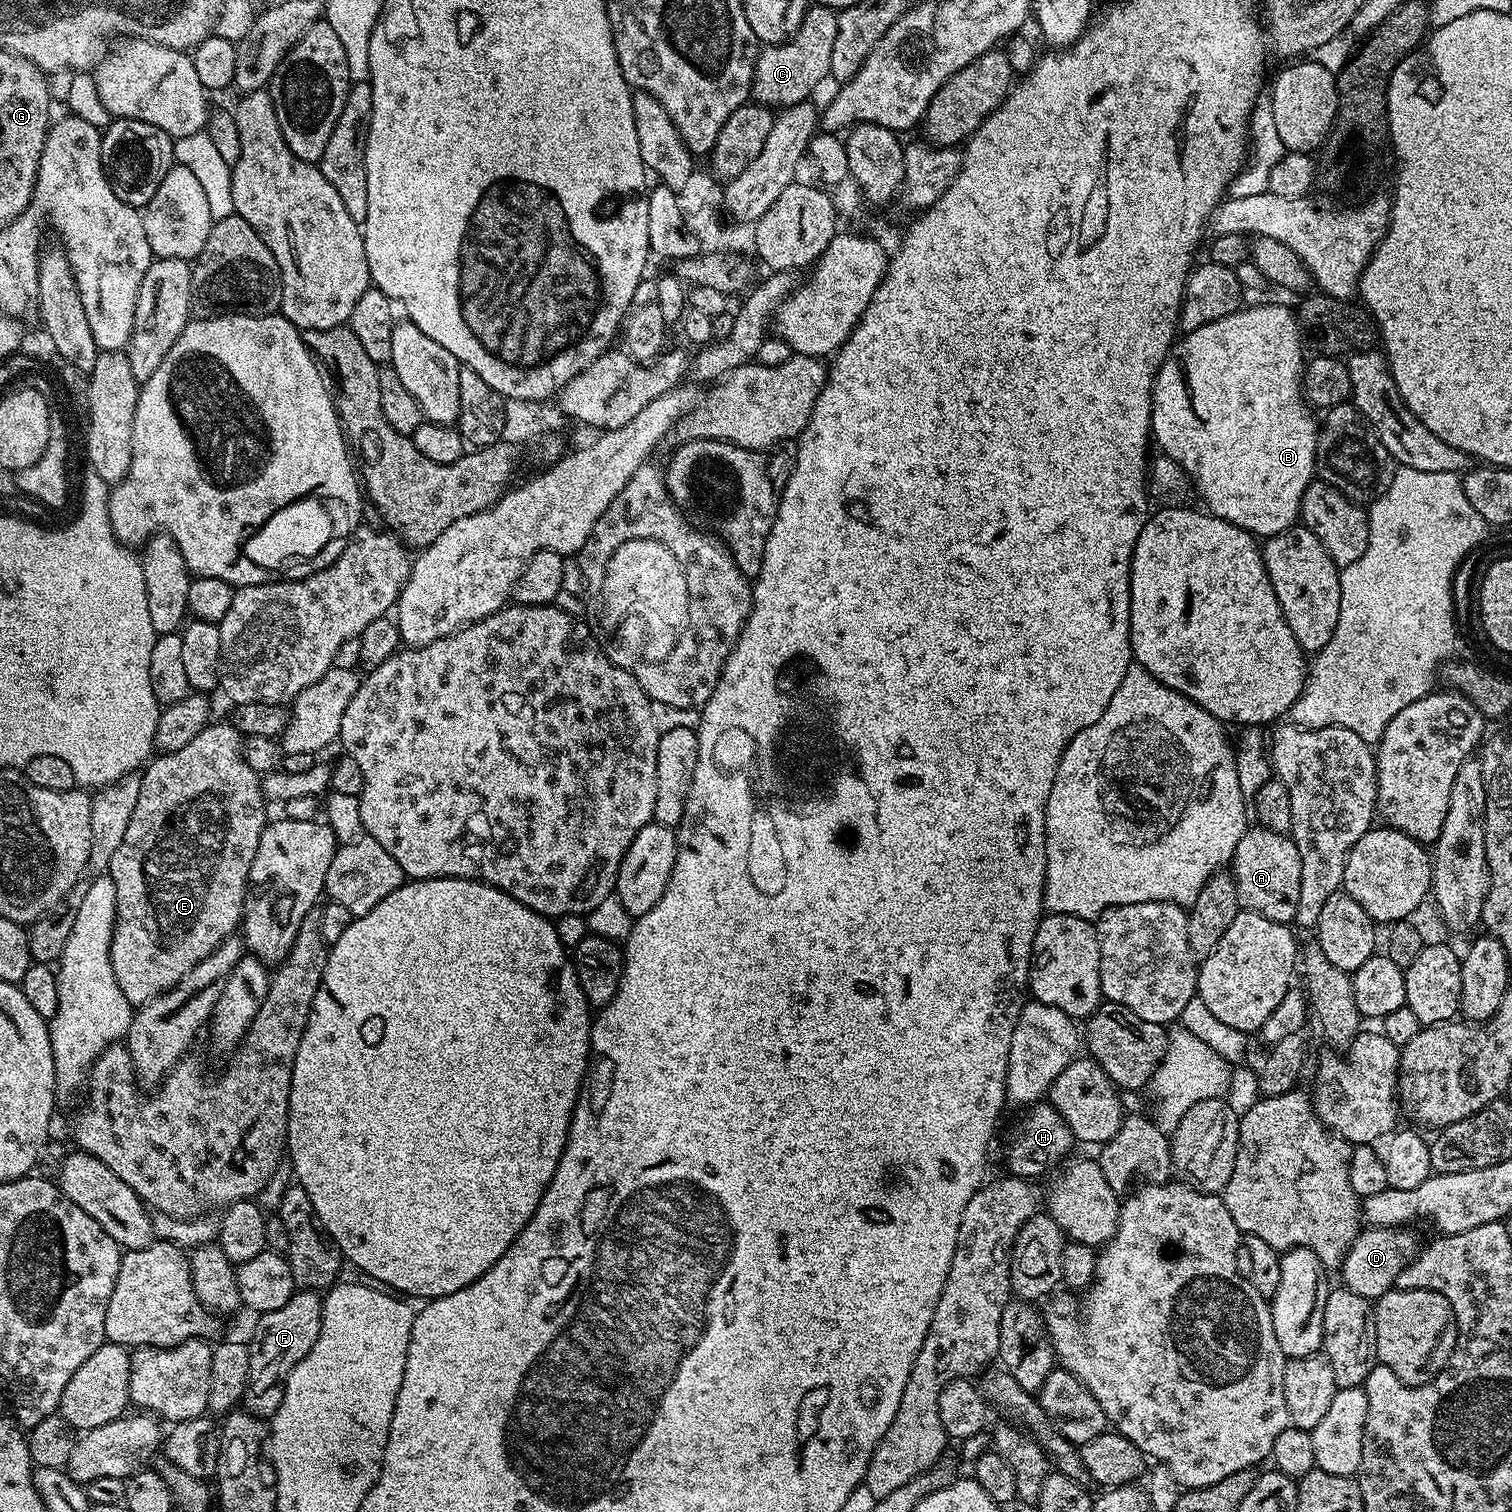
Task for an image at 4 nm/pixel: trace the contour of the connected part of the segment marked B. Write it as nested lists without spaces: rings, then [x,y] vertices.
[[[1256,304],[1253,308],[1241,307],[1239,311],[1226,314],[1226,318],[1218,318],[1208,322],[1206,326],[1198,326],[1198,330],[1181,335],[1173,343],[1171,352],[1162,362],[1158,374],[1152,383],[1152,435],[1151,439],[1160,447],[1159,451],[1169,456],[1182,470],[1190,481],[1194,492],[1204,499],[1203,507],[1209,513],[1234,526],[1244,528],[1257,538],[1267,538],[1285,532],[1297,523],[1300,514],[1300,503],[1311,486],[1316,470],[1316,438],[1318,435],[1318,416],[1305,401],[1302,381],[1306,365],[1304,344],[1300,341],[1301,325],[1298,316],[1284,304]]]

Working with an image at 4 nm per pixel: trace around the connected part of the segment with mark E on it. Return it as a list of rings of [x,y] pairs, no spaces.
[[[231,722],[209,723],[196,738],[183,746],[182,750],[157,755],[143,769],[137,806],[130,817],[126,834],[122,837],[122,844],[115,851],[106,873],[114,882],[116,895],[116,925],[110,942],[110,966],[114,970],[114,978],[118,978],[118,990],[126,994],[126,998],[132,1005],[139,1006],[168,991],[186,974],[190,974],[190,970],[194,970],[194,966],[198,966],[198,962],[202,962],[202,958],[209,956],[227,936],[233,935],[241,927],[244,900],[248,896],[250,866],[254,866],[254,854],[258,854],[258,838],[262,838],[262,830],[266,823],[266,817],[264,817],[266,801],[260,785],[261,779],[261,773],[255,772],[246,762],[241,734]]]

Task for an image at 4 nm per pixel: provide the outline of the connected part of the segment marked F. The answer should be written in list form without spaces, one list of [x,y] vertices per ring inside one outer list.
[[[297,1290],[290,1302],[278,1310],[261,1312],[255,1317],[256,1329],[248,1344],[250,1354],[250,1378],[244,1392],[243,1407],[253,1416],[270,1418],[282,1406],[284,1383],[302,1358],[310,1354],[310,1346],[318,1342],[318,1330],[322,1330],[322,1306],[324,1301],[320,1292]]]

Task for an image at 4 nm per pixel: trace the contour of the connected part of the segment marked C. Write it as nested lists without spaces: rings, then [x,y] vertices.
[[[819,2],[809,7],[802,18],[802,26],[782,44],[769,44],[759,49],[756,69],[752,75],[751,99],[766,108],[783,110],[805,103],[820,83],[830,76],[830,54],[838,38],[838,12]]]

